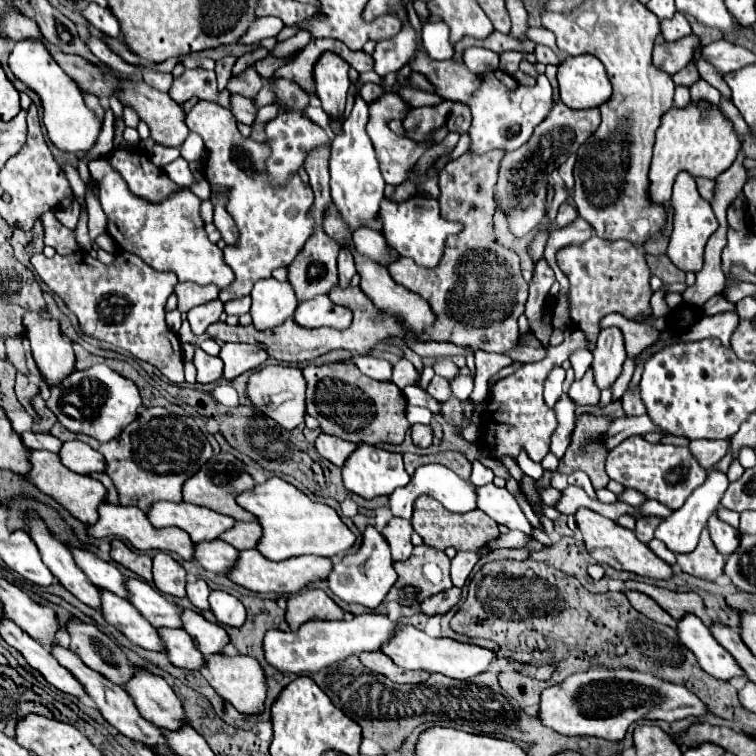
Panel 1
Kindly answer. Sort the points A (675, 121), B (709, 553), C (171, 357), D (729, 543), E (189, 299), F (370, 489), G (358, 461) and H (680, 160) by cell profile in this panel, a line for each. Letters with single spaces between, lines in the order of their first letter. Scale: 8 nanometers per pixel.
A H
B
C
D
E
F G

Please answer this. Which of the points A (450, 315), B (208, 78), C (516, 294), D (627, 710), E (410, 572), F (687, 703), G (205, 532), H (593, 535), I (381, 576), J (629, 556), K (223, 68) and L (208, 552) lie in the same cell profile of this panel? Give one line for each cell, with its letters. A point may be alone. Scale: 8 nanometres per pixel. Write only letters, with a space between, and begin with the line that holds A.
A C
B
D F
E
G
H J
I
K
L

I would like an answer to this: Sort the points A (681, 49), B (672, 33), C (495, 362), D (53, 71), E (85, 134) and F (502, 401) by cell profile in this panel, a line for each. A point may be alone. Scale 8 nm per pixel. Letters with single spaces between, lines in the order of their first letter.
A
B
C
D E
F

